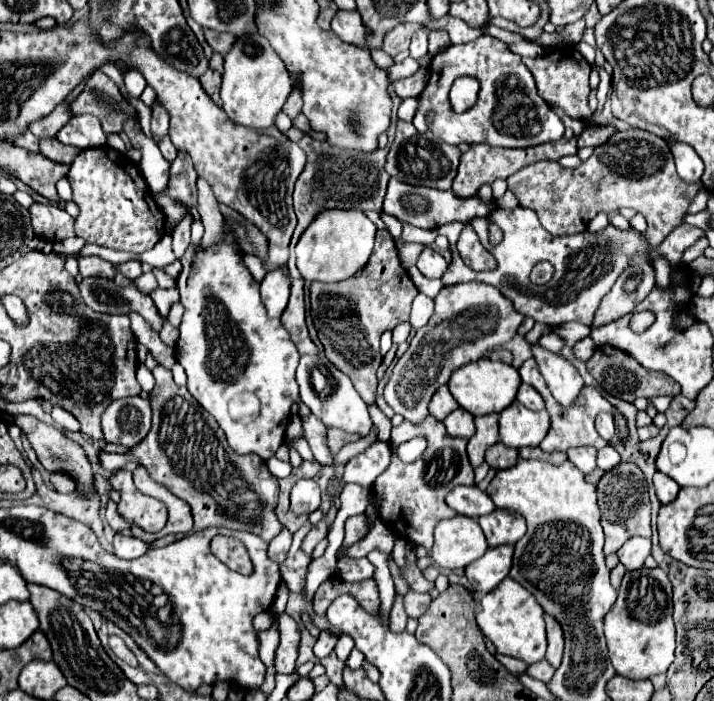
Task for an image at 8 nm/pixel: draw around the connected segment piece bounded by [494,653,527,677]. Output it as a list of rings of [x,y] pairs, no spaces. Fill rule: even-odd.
[[[496,653],[494,656],[515,677],[518,677],[518,675],[524,673],[527,669],[527,665],[521,660],[506,655],[502,655],[499,653]]]

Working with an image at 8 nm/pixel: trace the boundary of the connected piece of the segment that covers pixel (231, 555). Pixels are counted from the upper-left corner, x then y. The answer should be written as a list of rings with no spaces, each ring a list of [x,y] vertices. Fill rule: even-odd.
[[[216,535],[212,539],[212,553],[236,573],[242,573],[242,575],[250,575],[252,573],[250,557],[248,557],[244,545],[238,539]]]

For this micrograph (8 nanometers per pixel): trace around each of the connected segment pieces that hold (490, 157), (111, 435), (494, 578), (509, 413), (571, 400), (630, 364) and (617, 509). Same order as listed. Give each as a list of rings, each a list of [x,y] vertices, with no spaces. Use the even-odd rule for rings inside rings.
[[[576,135],[572,139],[558,139],[554,143],[546,143],[546,145],[534,145],[534,147],[526,147],[526,149],[502,149],[502,147],[490,147],[490,145],[472,145],[462,157],[460,157],[460,167],[458,167],[458,175],[454,179],[452,189],[456,191],[456,195],[460,197],[472,197],[478,193],[478,187],[482,183],[492,183],[498,177],[490,177],[490,175],[512,175],[516,171],[520,171],[526,165],[532,165],[536,161],[542,159],[550,159],[550,161],[558,161],[564,155],[574,155],[576,153]]]
[[[142,397],[118,399],[108,405],[102,415],[104,439],[108,443],[124,445],[132,449],[138,445],[150,431],[150,403]]]
[[[500,545],[498,549],[488,549],[480,559],[466,567],[466,577],[478,593],[490,593],[512,567],[512,545]]]
[[[518,401],[500,413],[500,441],[508,447],[536,447],[550,429],[548,411],[530,411]]]
[[[532,345],[532,355],[540,365],[540,373],[546,379],[548,389],[552,391],[554,399],[564,407],[572,407],[578,399],[580,389],[584,387],[584,381],[580,373],[574,369],[572,363],[568,363],[564,357],[546,351],[538,345]]]
[[[602,345],[594,349],[594,355],[590,357],[590,361],[586,363],[590,375],[598,381],[598,385],[618,397],[624,399],[628,403],[632,403],[636,397],[658,397],[658,395],[680,395],[680,385],[668,377],[662,371],[650,371],[644,369],[636,359],[632,359],[628,353],[622,353],[620,349],[614,349],[612,345]]]
[[[618,463],[610,471],[604,473],[604,477],[598,481],[596,487],[598,493],[598,507],[600,507],[600,523],[606,535],[604,553],[616,553],[624,541],[628,541],[634,535],[648,537],[650,531],[650,497],[648,497],[648,483],[644,479],[644,473],[634,463]]]

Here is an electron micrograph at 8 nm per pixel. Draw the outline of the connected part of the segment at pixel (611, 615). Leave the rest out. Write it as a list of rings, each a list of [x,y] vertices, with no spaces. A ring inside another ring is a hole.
[[[644,567],[624,575],[618,599],[604,617],[604,637],[618,675],[628,679],[650,679],[668,671],[674,661],[676,631],[672,621],[672,585],[660,567]]]

